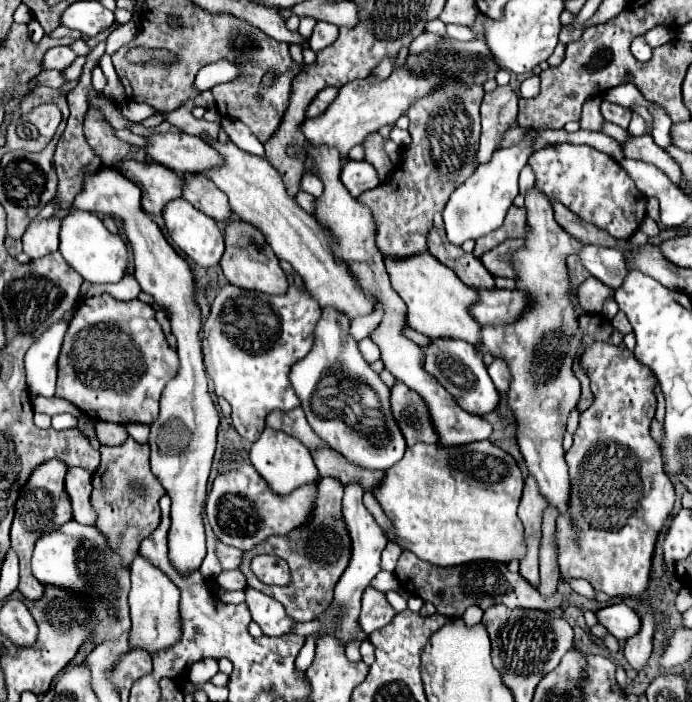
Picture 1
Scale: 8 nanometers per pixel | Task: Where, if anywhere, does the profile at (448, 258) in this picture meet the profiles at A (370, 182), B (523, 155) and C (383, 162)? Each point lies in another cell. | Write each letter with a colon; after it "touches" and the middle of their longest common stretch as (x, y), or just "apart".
A: apart
B: touches (448, 238)
C: apart

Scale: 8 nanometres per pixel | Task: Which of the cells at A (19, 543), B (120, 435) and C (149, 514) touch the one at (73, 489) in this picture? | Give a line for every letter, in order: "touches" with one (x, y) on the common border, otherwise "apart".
A: touches (67, 493)
B: apart
C: touches (90, 499)

